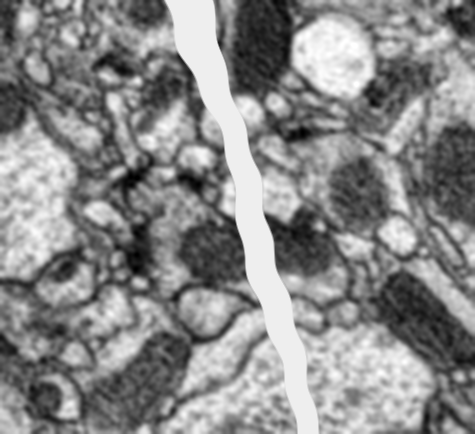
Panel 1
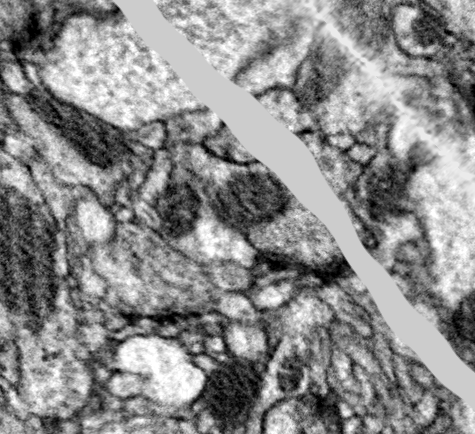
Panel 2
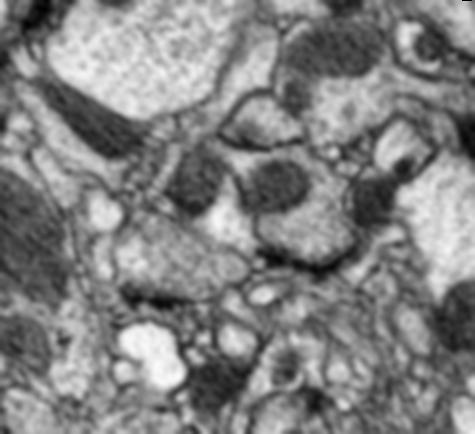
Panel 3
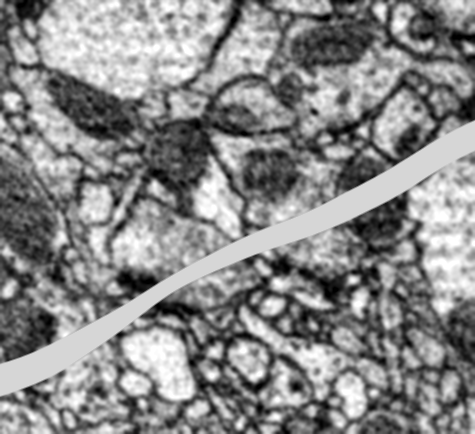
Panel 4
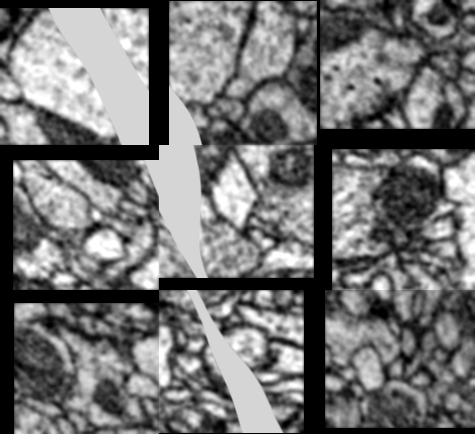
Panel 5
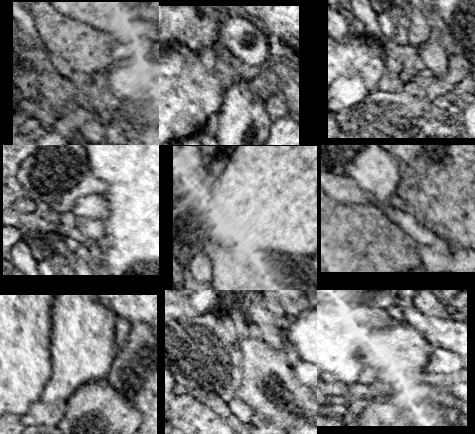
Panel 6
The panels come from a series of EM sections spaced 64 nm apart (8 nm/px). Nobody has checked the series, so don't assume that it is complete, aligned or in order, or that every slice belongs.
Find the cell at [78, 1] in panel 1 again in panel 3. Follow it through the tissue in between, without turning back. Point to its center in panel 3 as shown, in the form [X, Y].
[381, 393]

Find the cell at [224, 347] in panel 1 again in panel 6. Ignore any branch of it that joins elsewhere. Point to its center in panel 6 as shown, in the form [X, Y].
[82, 336]

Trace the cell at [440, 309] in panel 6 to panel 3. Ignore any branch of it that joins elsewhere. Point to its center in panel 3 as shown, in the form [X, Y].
[267, 294]

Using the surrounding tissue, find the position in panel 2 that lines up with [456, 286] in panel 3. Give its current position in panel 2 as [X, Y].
[472, 290]

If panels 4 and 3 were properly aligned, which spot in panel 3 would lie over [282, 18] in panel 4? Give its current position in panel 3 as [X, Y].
[278, 26]

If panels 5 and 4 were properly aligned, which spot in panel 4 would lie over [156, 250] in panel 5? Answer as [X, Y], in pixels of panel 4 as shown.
[137, 210]

